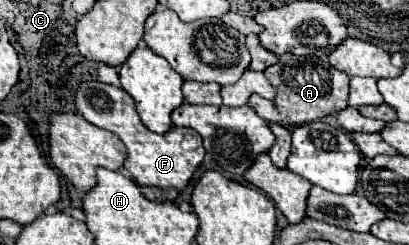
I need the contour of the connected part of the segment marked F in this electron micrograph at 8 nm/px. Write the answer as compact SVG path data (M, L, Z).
M82 82L76 92L76 108L90 124L114 132L126 144L128 158L124 162L124 168L140 186L184 190L204 160L202 138L196 134L196 130L174 126L168 134L150 132L142 124L132 96L122 88L104 82Z

